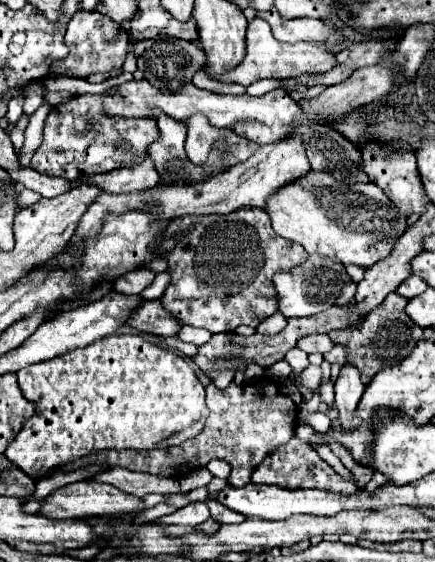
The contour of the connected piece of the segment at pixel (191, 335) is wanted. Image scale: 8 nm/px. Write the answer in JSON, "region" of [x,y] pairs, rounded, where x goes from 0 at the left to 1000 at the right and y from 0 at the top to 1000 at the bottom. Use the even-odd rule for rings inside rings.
{"region":[[[423,578],[414,589],[409,589],[409,603],[418,603],[423,610],[446,610],[446,614],[469,614],[478,603],[483,603],[483,589],[474,585],[455,585],[455,582],[432,582]]]}

